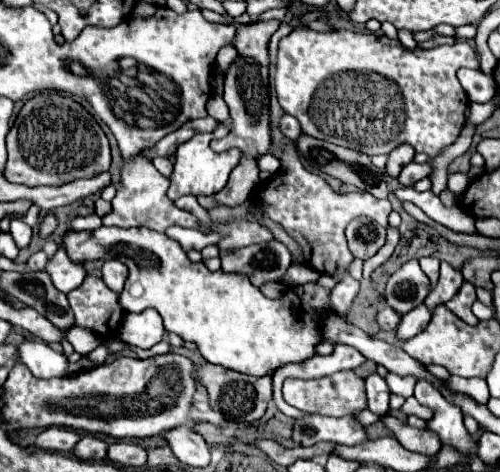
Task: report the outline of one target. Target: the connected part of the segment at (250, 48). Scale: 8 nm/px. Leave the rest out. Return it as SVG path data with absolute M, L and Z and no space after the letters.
M268 20L268 22L254 22L254 24L240 24L234 46L238 54L242 56L252 56L258 64L268 66L268 42L270 36L278 30L280 20Z

